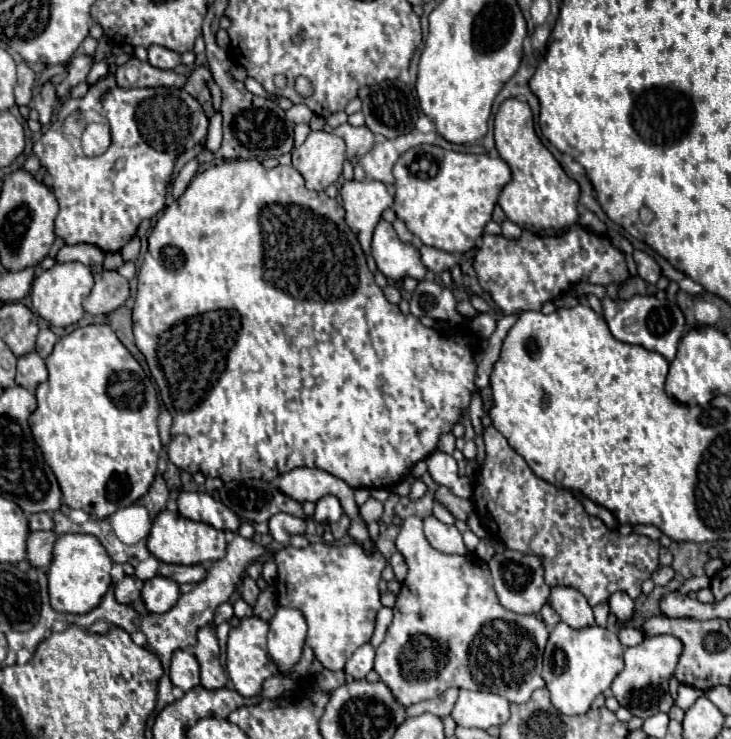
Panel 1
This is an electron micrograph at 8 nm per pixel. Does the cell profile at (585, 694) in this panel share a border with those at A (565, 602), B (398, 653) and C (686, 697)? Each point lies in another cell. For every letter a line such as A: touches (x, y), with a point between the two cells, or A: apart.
A: touches (576, 628)
B: touches (542, 659)
C: apart

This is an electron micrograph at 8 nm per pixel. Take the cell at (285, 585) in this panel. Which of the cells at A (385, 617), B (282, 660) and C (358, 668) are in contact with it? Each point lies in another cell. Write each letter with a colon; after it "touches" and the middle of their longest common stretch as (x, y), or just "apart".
A: touches (374, 623)
B: touches (303, 616)
C: touches (354, 652)

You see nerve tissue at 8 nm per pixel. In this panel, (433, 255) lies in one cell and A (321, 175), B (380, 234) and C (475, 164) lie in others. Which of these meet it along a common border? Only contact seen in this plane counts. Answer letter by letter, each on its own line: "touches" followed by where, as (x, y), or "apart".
A: apart
B: touches (421, 259)
C: touches (439, 248)

